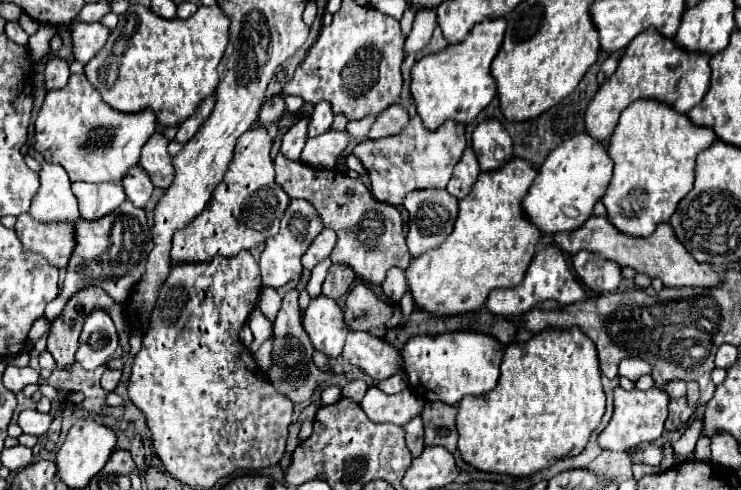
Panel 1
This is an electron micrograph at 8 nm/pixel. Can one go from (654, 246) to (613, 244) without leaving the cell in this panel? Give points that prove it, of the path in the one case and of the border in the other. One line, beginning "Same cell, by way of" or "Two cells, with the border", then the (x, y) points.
Same cell, by way of (632, 243)

